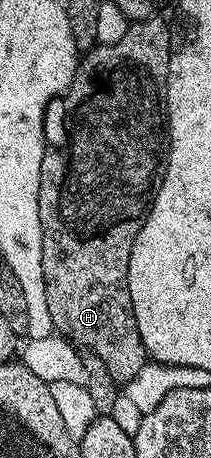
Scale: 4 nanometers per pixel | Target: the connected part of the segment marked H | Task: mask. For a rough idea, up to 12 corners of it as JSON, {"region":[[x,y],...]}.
{"region":[[159,17],[44,114],[44,307],[128,384],[128,296],[164,182]]}

